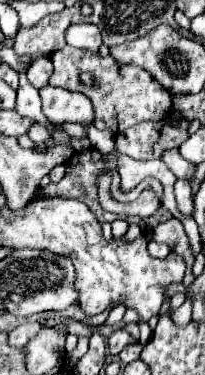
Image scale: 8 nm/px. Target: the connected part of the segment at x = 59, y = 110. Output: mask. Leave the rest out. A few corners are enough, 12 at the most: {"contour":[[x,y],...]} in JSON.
{"contour":[[43,86],[43,114],[53,122],[93,122],[81,92]]}

